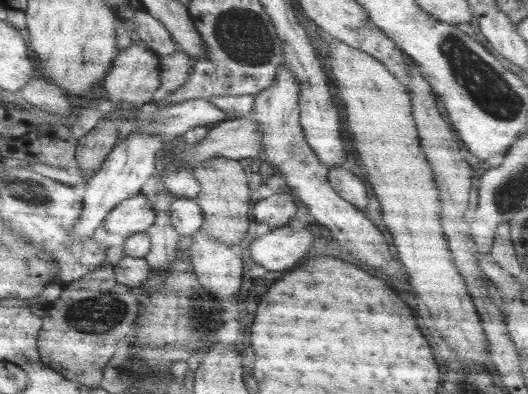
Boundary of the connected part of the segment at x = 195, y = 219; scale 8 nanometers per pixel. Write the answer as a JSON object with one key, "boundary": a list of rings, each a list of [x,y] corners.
{"boundary":[[[174,198],[170,206],[172,227],[181,236],[193,236],[203,224],[204,214],[195,199]]]}

